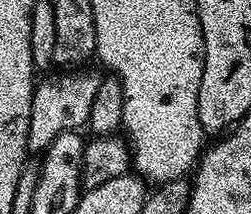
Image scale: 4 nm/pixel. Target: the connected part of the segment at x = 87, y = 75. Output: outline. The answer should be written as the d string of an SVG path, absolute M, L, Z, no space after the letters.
M90 68L60 71L58 75L49 74L35 84L32 90L30 129L27 135L28 150L31 154L41 154L54 141L54 137L64 132L79 130L87 124L91 102L94 101L104 78L101 72Z

